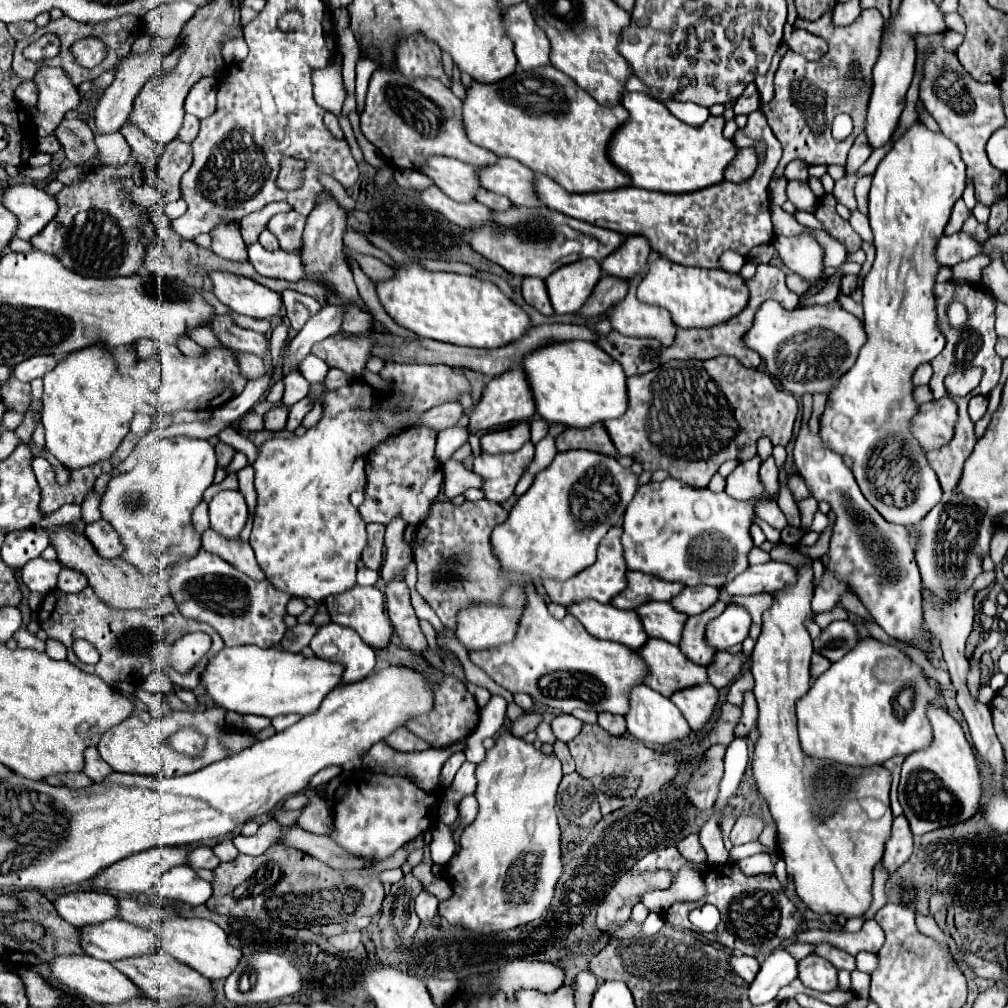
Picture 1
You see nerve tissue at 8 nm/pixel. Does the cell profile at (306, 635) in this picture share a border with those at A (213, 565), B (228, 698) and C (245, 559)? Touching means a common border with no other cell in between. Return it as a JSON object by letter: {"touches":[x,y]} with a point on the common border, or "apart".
{"A":{"touches":[282,638]},"B":{"touches":[289,651]},"C":"apart"}

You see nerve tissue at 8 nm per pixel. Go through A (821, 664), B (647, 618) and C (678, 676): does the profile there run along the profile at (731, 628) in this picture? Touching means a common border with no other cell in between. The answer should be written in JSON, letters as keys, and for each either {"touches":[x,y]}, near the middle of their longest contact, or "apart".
{"A":"apart","B":"apart","C":"apart"}

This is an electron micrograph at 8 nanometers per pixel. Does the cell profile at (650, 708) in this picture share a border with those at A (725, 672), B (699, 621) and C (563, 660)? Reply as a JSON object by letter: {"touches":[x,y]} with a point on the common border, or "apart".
{"A":"apart","B":"apart","C":{"touches":[628,697]}}

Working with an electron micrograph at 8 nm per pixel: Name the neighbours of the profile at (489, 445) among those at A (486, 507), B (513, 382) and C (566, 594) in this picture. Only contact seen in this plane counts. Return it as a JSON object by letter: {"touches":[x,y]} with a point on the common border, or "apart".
{"A":"apart","B":{"touches":[521,421]},"C":"apart"}

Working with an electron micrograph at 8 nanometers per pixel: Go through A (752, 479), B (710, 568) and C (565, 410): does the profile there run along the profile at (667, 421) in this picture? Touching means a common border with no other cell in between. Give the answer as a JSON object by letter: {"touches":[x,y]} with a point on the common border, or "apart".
{"A":{"touches":[748,458]},"B":{"touches":[687,483]},"C":{"touches":[627,403]}}

